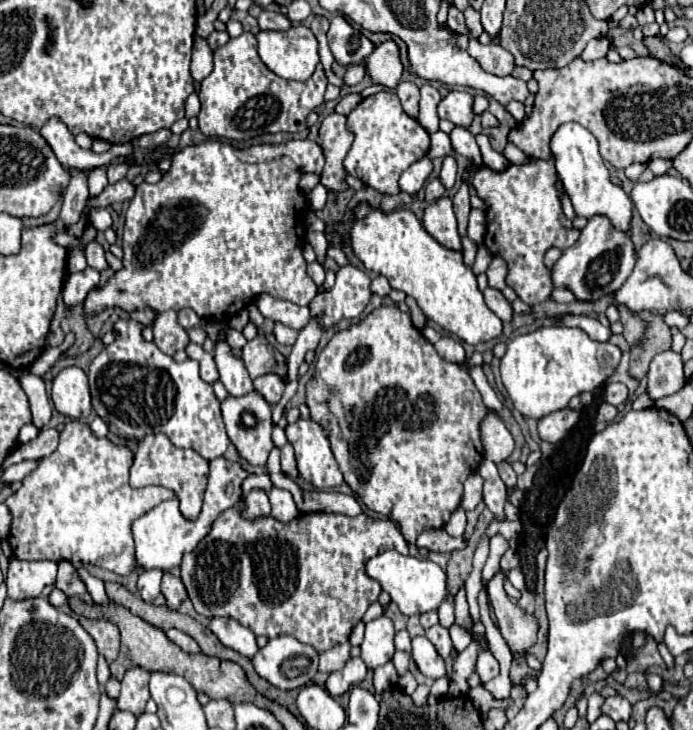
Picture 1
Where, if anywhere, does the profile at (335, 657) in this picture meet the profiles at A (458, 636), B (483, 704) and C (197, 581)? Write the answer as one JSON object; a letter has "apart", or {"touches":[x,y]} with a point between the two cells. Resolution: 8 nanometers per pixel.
{"A":"apart","B":"apart","C":{"touches":[333,646]}}

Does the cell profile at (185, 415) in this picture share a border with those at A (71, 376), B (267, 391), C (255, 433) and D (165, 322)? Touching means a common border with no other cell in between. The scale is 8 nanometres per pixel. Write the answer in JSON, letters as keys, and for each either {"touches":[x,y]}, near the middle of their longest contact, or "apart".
{"A":{"touches":[89,391]},"B":"apart","C":{"touches":[224,423]},"D":{"touches":[161,350]}}

